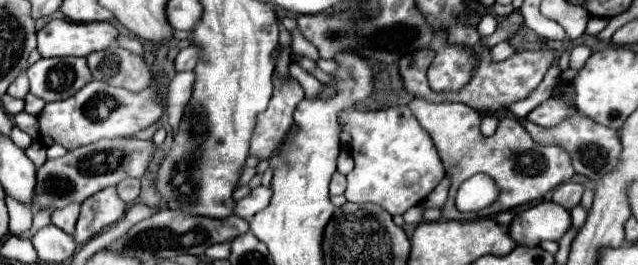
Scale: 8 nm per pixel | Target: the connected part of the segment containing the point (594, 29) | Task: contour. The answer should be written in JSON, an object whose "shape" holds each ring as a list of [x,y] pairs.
{"shape":[[[590,16],[585,33],[589,35],[599,34],[609,22],[609,18]]]}

